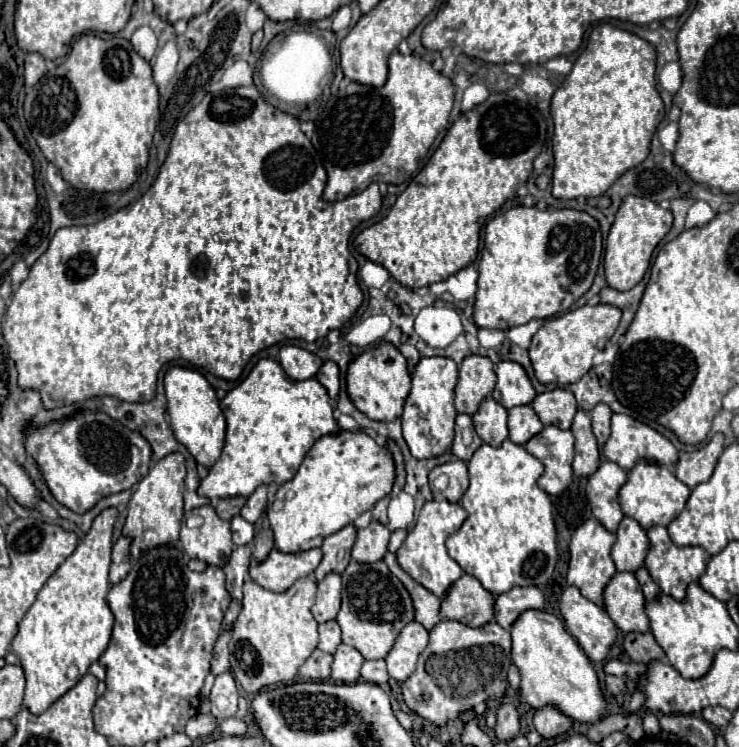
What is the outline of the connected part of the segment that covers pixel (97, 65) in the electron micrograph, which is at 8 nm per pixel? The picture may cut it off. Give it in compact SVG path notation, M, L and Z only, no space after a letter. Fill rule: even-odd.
M87 33L73 43L69 57L65 57L61 65L47 73L27 93L23 109L31 135L37 141L41 153L49 163L59 169L61 177L71 187L89 189L93 193L113 193L129 189L137 181L139 171L147 167L149 147L153 141L155 127L159 123L159 91L153 81L151 65L133 51L128 40L118 36L101 39L93 33ZM115 47L127 50L131 58L131 75L123 81L115 81L103 71L105 51Z

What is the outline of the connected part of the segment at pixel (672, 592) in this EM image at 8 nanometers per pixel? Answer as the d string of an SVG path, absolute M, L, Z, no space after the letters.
M661 525L651 527L647 531L647 535L649 535L649 541L651 541L651 551L649 551L647 559L645 559L645 567L647 567L649 575L653 577L653 581L659 585L659 589L665 595L673 597L675 601L683 601L685 593L687 593L687 587L693 581L697 581L701 577L701 573L705 571L709 555L701 547L679 547L679 545L675 545L669 539L667 527L661 527Z

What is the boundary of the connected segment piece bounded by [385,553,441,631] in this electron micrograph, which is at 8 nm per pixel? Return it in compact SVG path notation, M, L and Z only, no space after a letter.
M387 553L387 555L385 555L385 563L387 563L387 567L391 569L391 573L393 573L395 577L399 577L401 583L405 585L405 589L409 591L409 595L411 595L411 599L413 599L413 605L415 605L415 619L417 619L421 625L425 625L427 631L431 631L431 629L441 621L441 617L439 617L441 601L439 601L433 593L429 593L425 587L421 587L417 581L413 581L413 579L397 565L397 559L395 559L393 553Z

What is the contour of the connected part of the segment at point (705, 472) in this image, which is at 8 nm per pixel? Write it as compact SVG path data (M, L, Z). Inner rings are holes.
M715 433L713 439L703 449L697 449L693 453L681 453L679 463L675 465L677 479L683 481L689 489L709 481L717 465L717 457L721 453L723 453L723 433Z

